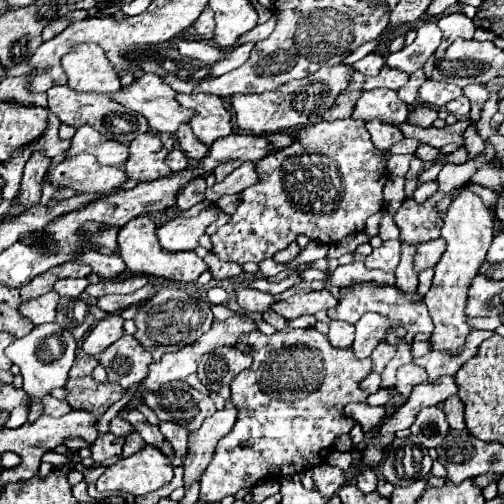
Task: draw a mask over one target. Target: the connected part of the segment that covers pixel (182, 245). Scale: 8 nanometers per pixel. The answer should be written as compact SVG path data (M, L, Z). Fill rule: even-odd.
M204 209L200 215L192 217L192 219L184 219L184 217L176 217L168 223L164 223L156 235L158 235L158 243L160 247L164 247L164 251L192 251L198 247L198 239L206 233L206 227L210 223L214 223L218 219L216 209Z

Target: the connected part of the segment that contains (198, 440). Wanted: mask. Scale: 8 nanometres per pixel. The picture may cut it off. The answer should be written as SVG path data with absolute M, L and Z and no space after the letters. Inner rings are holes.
M226 401L226 407L222 411L216 411L212 417L208 417L202 427L196 433L190 433L188 437L188 455L182 463L184 467L184 489L188 491L194 483L200 481L202 473L206 471L218 439L222 439L236 423L236 407Z

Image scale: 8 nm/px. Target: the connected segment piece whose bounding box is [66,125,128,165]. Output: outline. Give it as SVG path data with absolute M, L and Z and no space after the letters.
M82 125L80 129L76 129L76 135L72 137L66 157L74 157L80 153L92 153L96 155L98 163L104 163L104 165L122 165L128 159L126 145L100 135L90 125Z

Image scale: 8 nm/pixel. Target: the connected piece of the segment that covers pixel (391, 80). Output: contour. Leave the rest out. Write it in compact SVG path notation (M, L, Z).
M384 65L384 67L382 67L382 71L380 71L380 75L366 79L366 83L364 83L364 91L378 89L378 87L386 87L386 89L398 91L404 83L408 83L408 79L410 79L410 75L408 75L408 73L404 73L404 71L400 71L400 69L392 69L392 67Z

